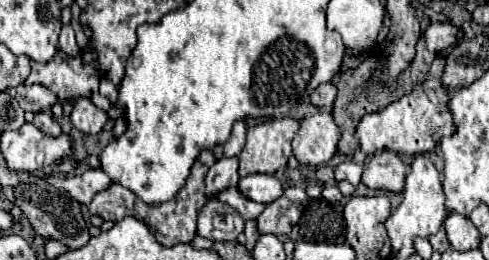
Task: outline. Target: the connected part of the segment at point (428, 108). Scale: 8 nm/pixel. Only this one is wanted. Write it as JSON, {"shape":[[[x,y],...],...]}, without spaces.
{"shape":[[[439,53],[429,69],[429,75],[423,83],[417,83],[409,95],[387,105],[383,111],[365,115],[357,125],[357,137],[361,141],[361,149],[367,155],[373,155],[381,149],[391,149],[399,155],[413,157],[415,153],[427,153],[437,147],[441,137],[449,137],[457,131],[453,123],[453,115],[449,109],[449,93],[441,83],[441,75],[445,69],[445,57]]]}

